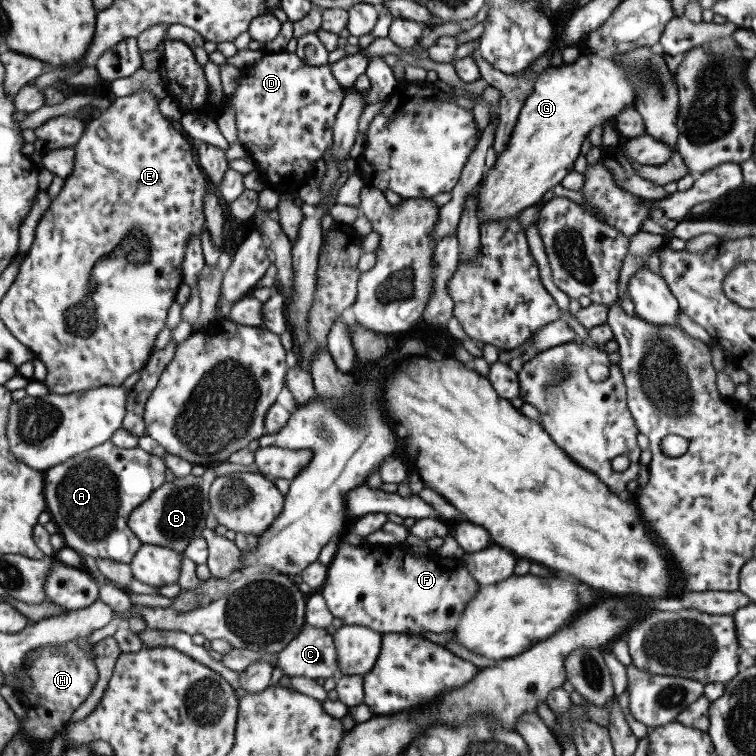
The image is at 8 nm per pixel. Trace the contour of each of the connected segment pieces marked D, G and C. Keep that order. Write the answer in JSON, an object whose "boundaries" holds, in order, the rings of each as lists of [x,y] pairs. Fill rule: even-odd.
{"boundaries":[[[[266,52],[250,65],[241,69],[238,84],[232,93],[224,94],[235,112],[236,136],[243,144],[248,156],[257,165],[268,186],[277,189],[296,188],[310,176],[313,164],[323,154],[329,153],[333,145],[332,128],[345,89],[331,74],[329,64],[306,65],[294,52]]],[[[602,54],[579,55],[572,63],[561,62],[559,66],[547,66],[534,80],[534,88],[525,97],[516,123],[509,133],[503,151],[496,154],[495,163],[482,175],[475,188],[477,216],[480,222],[497,222],[515,217],[517,210],[536,204],[549,188],[560,184],[572,169],[583,140],[593,126],[601,126],[607,119],[615,122],[623,107],[633,107],[635,88],[625,80],[625,72],[619,64]]],[[[303,624],[301,630],[276,654],[275,668],[285,676],[326,679],[338,674],[331,629]]]]}

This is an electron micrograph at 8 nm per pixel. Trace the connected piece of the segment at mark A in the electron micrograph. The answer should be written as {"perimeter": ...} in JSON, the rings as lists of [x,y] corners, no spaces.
{"perimeter":[[[106,441],[44,471],[46,512],[62,536],[64,546],[73,549],[81,557],[91,556],[94,559],[129,564],[141,542],[129,530],[128,517],[139,504],[147,500],[153,490],[165,483],[165,469],[164,460],[160,457],[147,454],[138,447],[116,448],[110,441]]]}

